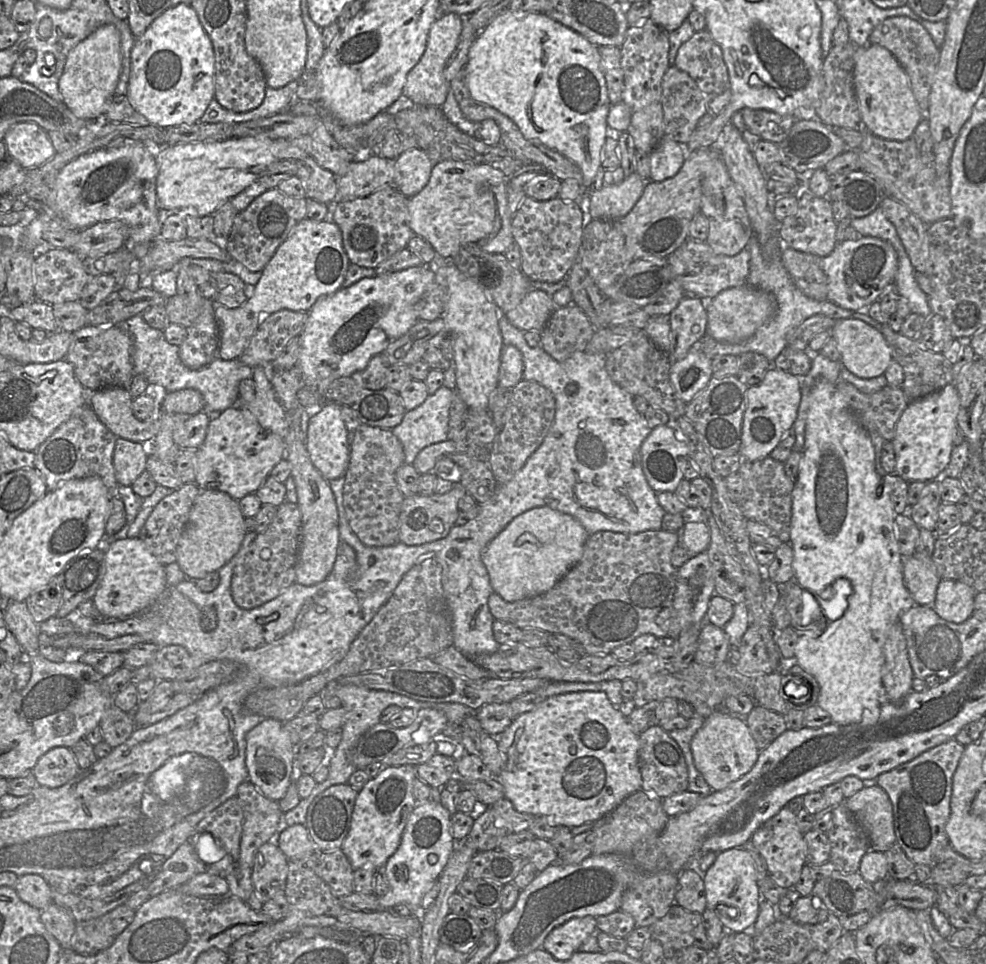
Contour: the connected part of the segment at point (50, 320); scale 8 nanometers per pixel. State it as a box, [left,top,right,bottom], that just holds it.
[9,299,59,334]

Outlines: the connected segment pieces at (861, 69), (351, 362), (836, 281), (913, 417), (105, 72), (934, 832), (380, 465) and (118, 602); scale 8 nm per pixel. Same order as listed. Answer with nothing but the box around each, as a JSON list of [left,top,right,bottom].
[[854,43,925,141],[296,264,435,395],[821,236,898,312],[892,383,960,482],[58,24,121,120],[876,738,964,867],[343,424,405,547],[92,537,167,620]]

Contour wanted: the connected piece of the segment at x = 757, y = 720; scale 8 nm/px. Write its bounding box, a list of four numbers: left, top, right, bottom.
[745,705,787,751]

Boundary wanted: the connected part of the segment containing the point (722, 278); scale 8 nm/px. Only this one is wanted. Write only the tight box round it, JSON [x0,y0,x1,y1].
[667,236,751,301]

